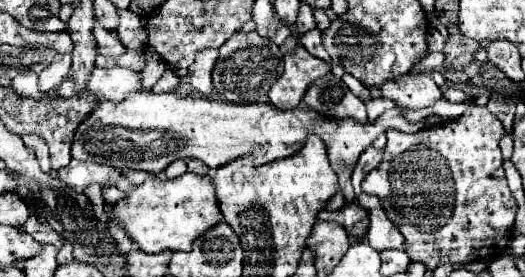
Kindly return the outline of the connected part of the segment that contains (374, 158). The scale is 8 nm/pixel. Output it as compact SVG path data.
M368 146L368 148L360 154L360 158L358 158L358 162L356 162L356 168L354 168L352 172L352 186L356 196L362 193L362 178L364 178L380 160L382 160L382 150L380 150L380 148L374 148L374 146Z

